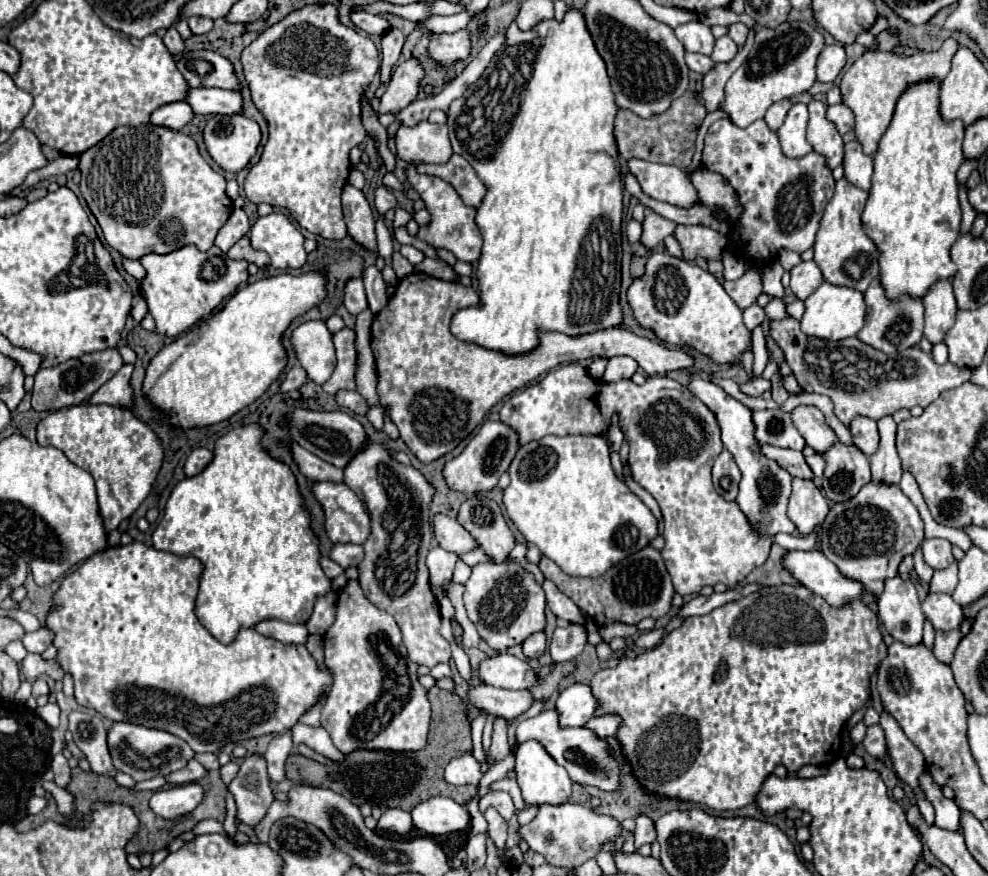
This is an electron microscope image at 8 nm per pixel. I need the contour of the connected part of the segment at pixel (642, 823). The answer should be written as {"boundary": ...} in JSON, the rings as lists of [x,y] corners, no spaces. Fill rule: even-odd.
{"boundary":[[[638,816],[636,818],[636,830],[634,830],[634,848],[638,852],[638,848],[642,844],[652,844],[656,840],[656,830],[654,830],[654,824],[648,816]]]}

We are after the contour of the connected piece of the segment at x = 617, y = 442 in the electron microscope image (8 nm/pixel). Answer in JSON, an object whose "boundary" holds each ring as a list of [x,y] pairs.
{"boundary":[[[614,418],[614,420],[612,420],[612,426],[610,426],[610,430],[608,430],[610,452],[618,452],[620,446],[622,446],[622,440],[624,440],[624,434],[620,432],[620,428],[618,428],[618,420]]]}

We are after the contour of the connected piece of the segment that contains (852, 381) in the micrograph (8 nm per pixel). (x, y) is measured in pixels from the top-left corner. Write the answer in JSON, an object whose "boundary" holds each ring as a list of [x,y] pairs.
{"boundary":[[[794,318],[772,320],[770,336],[782,348],[784,358],[802,390],[828,396],[834,404],[834,414],[846,426],[852,416],[868,416],[872,420],[878,420],[880,416],[894,414],[900,408],[926,408],[940,396],[940,392],[958,388],[972,376],[972,370],[966,366],[956,366],[952,362],[936,364],[934,358],[922,352],[918,346],[906,348],[892,356],[868,348],[858,338],[838,342],[812,340],[810,336],[804,336],[800,332],[800,324]]]}

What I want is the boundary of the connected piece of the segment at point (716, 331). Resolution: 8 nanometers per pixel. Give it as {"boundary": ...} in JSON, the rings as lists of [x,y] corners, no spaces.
{"boundary":[[[650,252],[646,274],[636,278],[628,290],[628,304],[636,320],[660,340],[706,354],[718,364],[738,362],[740,354],[752,346],[750,332],[742,322],[742,310],[724,292],[720,282],[708,270],[666,252]]]}

